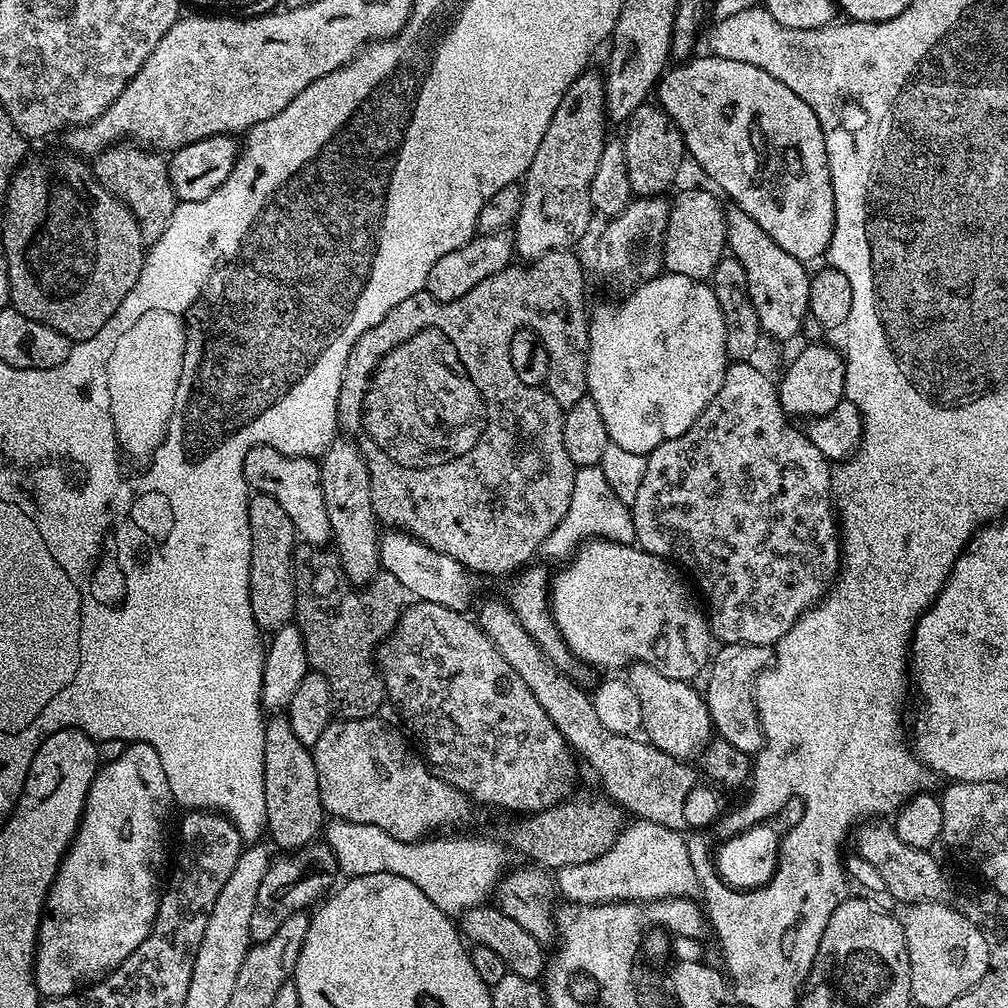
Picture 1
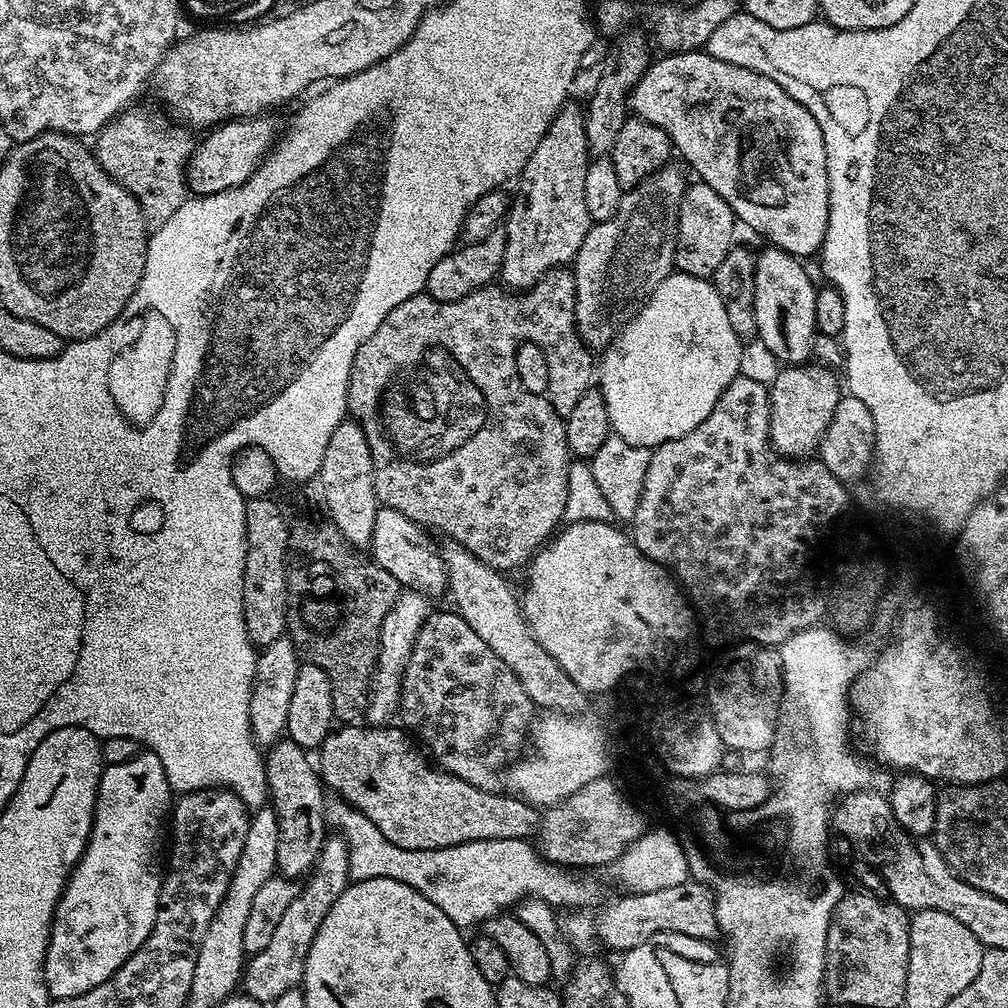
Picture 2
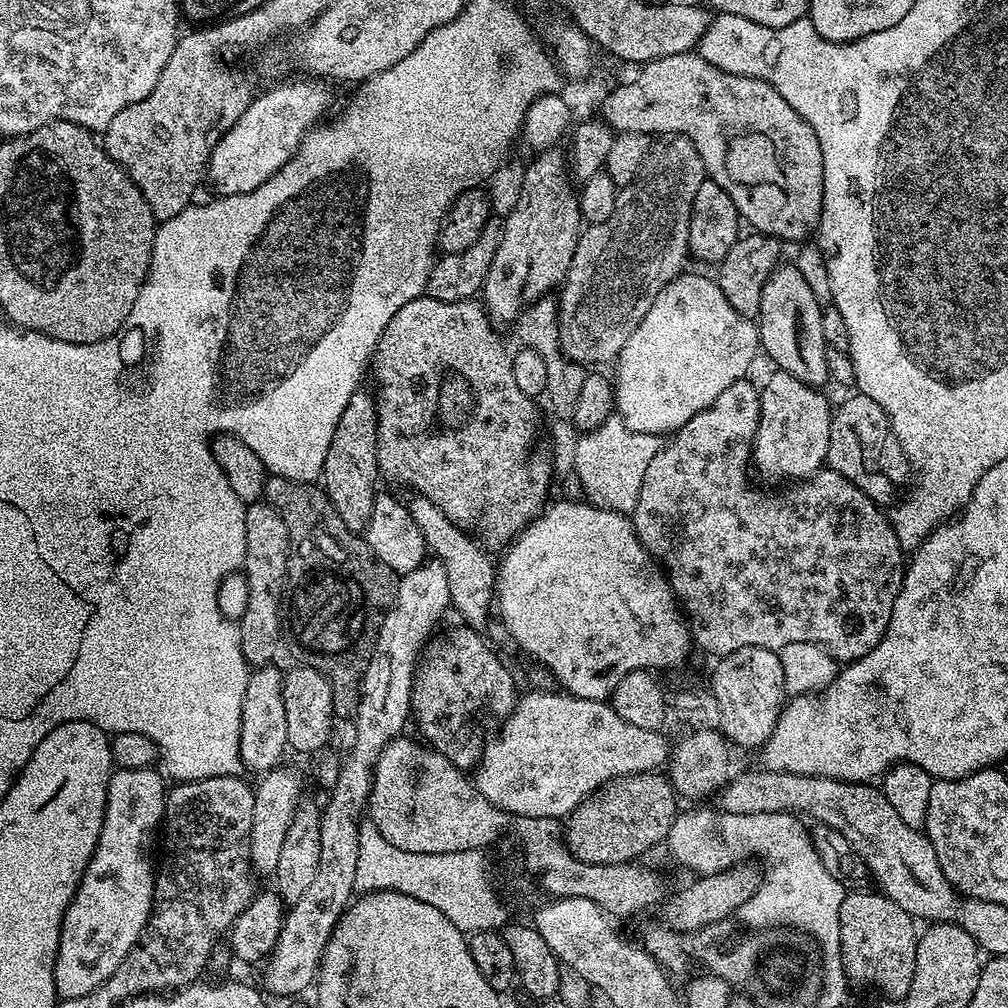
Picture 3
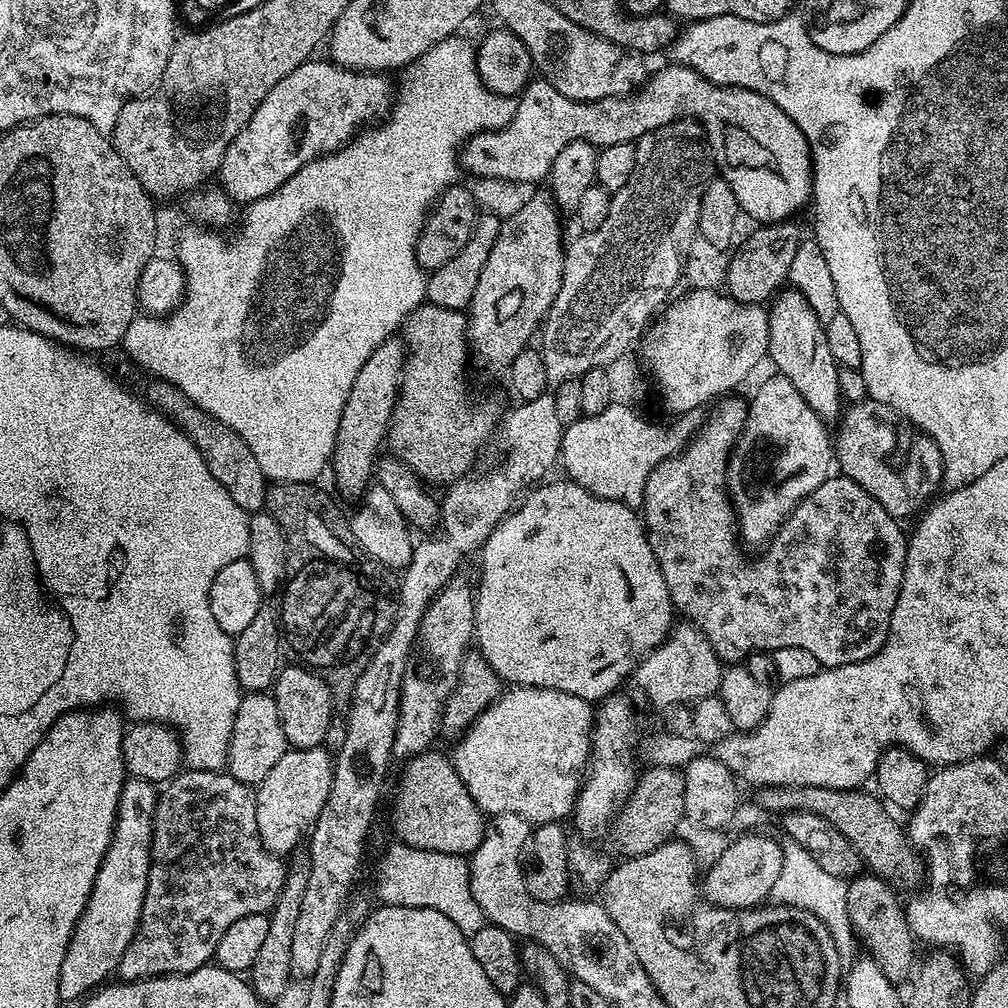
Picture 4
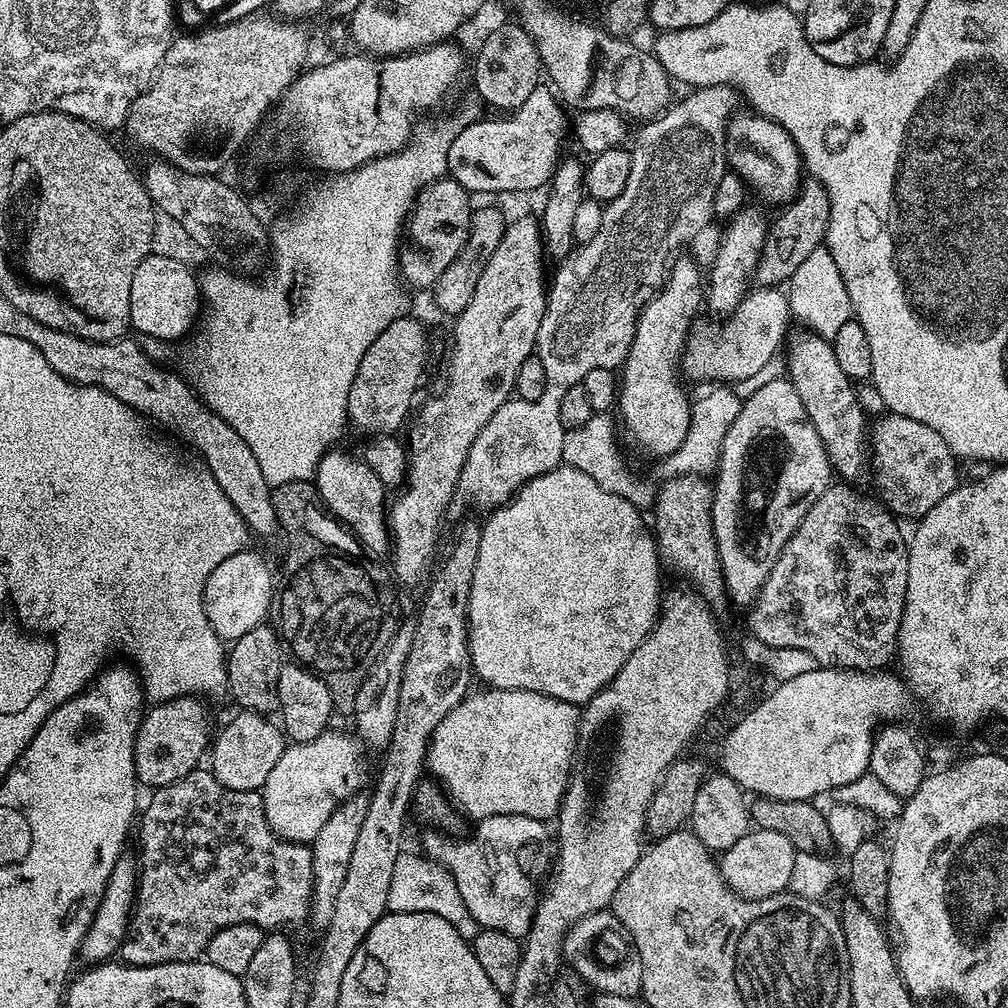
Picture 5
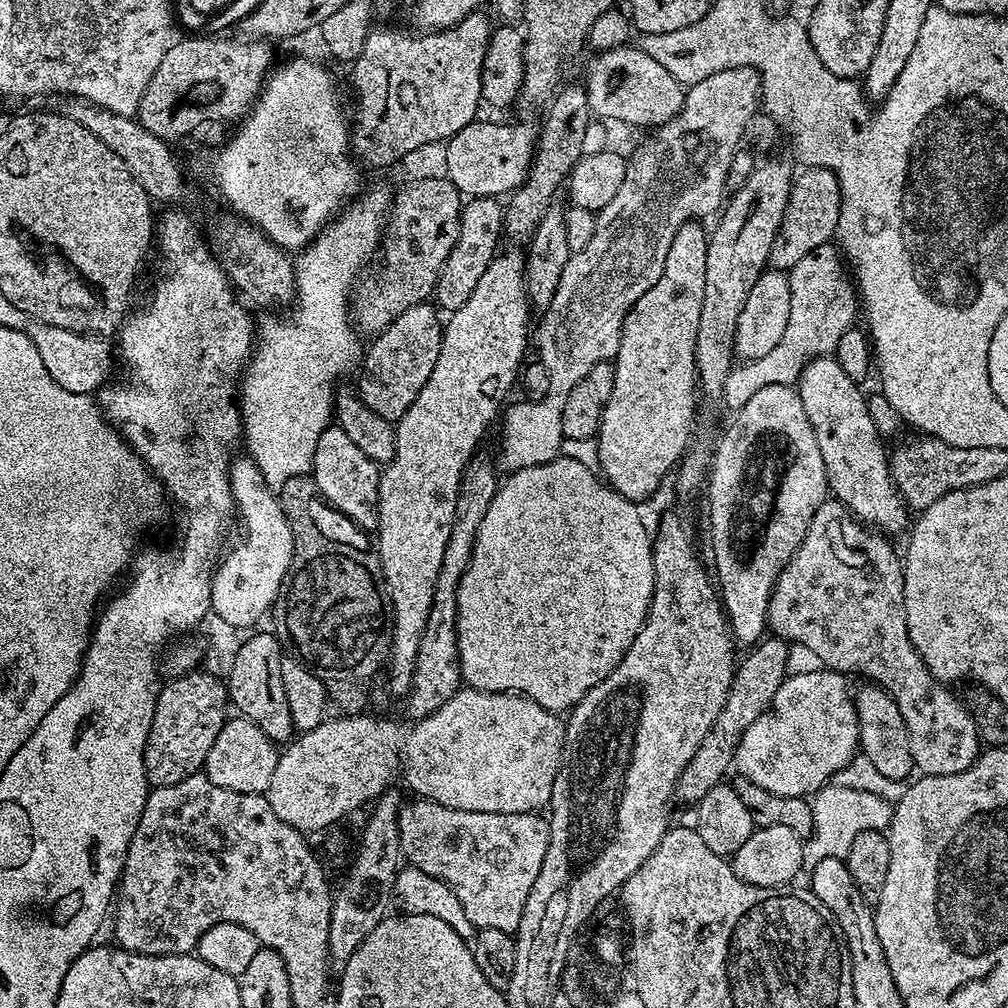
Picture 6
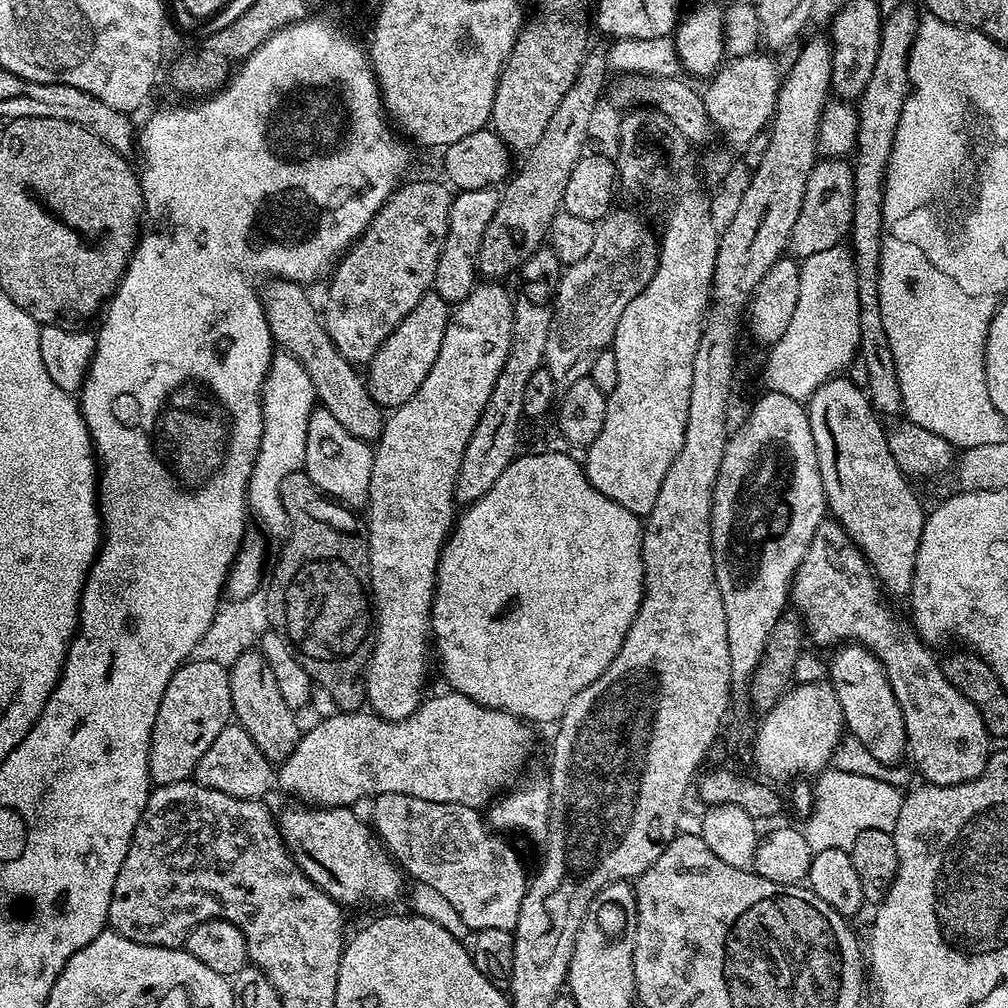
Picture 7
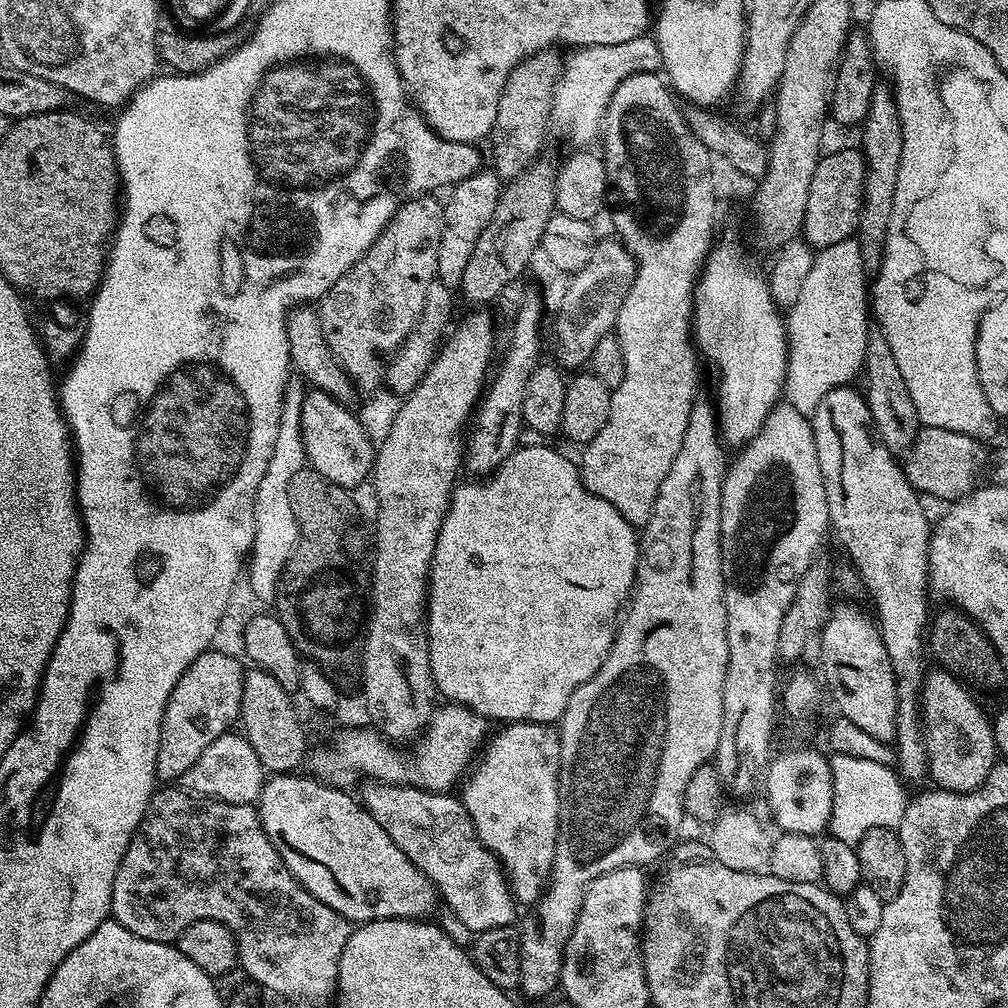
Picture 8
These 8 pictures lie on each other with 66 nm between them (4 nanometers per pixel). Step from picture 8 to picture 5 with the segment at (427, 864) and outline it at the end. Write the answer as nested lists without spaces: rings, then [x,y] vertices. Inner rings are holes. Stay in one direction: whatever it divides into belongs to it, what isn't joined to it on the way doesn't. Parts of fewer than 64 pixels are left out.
[[[498,814],[475,825],[476,829],[459,844],[451,840],[451,835],[440,830],[428,830],[424,836],[423,855],[428,859],[438,862],[454,878],[458,886],[458,894],[462,894],[462,902],[466,902],[466,910],[474,914],[474,918],[481,928],[502,930],[506,934],[517,938],[528,935],[528,928],[532,925],[534,911],[534,895],[532,896],[532,880],[524,873],[522,865],[516,861],[516,851],[523,844],[536,844],[544,836],[545,821],[526,818],[522,814]]]

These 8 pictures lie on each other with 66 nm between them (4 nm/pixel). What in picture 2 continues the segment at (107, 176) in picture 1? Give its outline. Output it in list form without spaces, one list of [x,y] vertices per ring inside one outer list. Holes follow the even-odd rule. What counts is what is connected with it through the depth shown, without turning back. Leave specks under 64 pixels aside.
[[[132,111],[121,112],[98,133],[94,151],[98,166],[134,194],[138,206],[142,206],[144,221],[149,229],[155,230],[166,218],[174,218],[174,210],[189,199],[186,169],[194,147],[193,133],[167,115]]]

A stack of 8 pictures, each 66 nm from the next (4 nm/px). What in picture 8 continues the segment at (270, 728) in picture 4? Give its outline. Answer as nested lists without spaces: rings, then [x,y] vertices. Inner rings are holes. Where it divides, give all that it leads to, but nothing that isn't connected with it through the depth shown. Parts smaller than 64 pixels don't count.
[[[236,730],[223,732],[206,750],[202,750],[202,758],[186,770],[182,778],[185,792],[205,797],[209,800],[221,800],[231,804],[255,805],[264,789],[266,773],[258,754],[254,754],[254,746],[250,746],[247,736]]]

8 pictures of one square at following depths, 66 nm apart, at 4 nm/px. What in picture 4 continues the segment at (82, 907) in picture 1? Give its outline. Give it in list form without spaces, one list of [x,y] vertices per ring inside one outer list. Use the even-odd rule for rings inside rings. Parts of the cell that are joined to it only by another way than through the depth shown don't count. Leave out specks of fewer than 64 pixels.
[[[125,779],[112,841],[106,850],[106,858],[102,858],[102,866],[98,866],[92,893],[62,958],[62,974],[58,974],[61,1001],[79,1001],[101,987],[115,973],[122,954],[126,954],[126,946],[130,946],[134,938],[140,925],[142,902],[146,898],[146,882],[152,865],[152,827],[157,795],[157,785],[150,781]]]

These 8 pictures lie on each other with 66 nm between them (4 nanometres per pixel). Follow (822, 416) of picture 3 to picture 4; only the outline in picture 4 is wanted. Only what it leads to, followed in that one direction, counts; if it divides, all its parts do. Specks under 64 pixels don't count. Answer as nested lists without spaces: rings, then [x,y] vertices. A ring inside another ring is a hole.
[[[772,374],[750,396],[748,417],[742,434],[736,439],[736,446],[728,458],[726,469],[728,494],[732,498],[732,507],[736,514],[738,536],[745,545],[767,545],[783,526],[785,518],[828,479],[834,468],[834,444],[828,428],[826,421],[810,408],[806,398],[802,398],[802,394],[794,390],[794,382],[790,382],[790,378]]]

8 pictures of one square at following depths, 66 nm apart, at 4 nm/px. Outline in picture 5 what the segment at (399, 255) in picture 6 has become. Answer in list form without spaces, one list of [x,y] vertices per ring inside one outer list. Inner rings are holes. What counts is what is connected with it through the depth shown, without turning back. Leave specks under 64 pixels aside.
[[[441,178],[428,184],[416,196],[416,202],[406,221],[406,243],[401,247],[400,274],[405,285],[431,289],[438,282],[442,270],[458,258],[466,238],[470,234],[470,222],[474,211],[473,197],[451,178]]]

